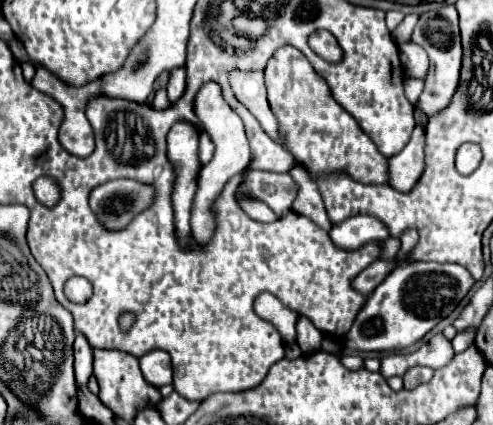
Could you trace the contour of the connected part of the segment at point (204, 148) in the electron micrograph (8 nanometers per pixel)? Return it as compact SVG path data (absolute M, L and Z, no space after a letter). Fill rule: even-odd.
M200 131L199 134L199 144L198 147L198 159L202 159L202 165L206 163L206 161L210 161L212 159L212 153L214 153L214 145L212 145L212 141L210 141L209 135L205 131Z

